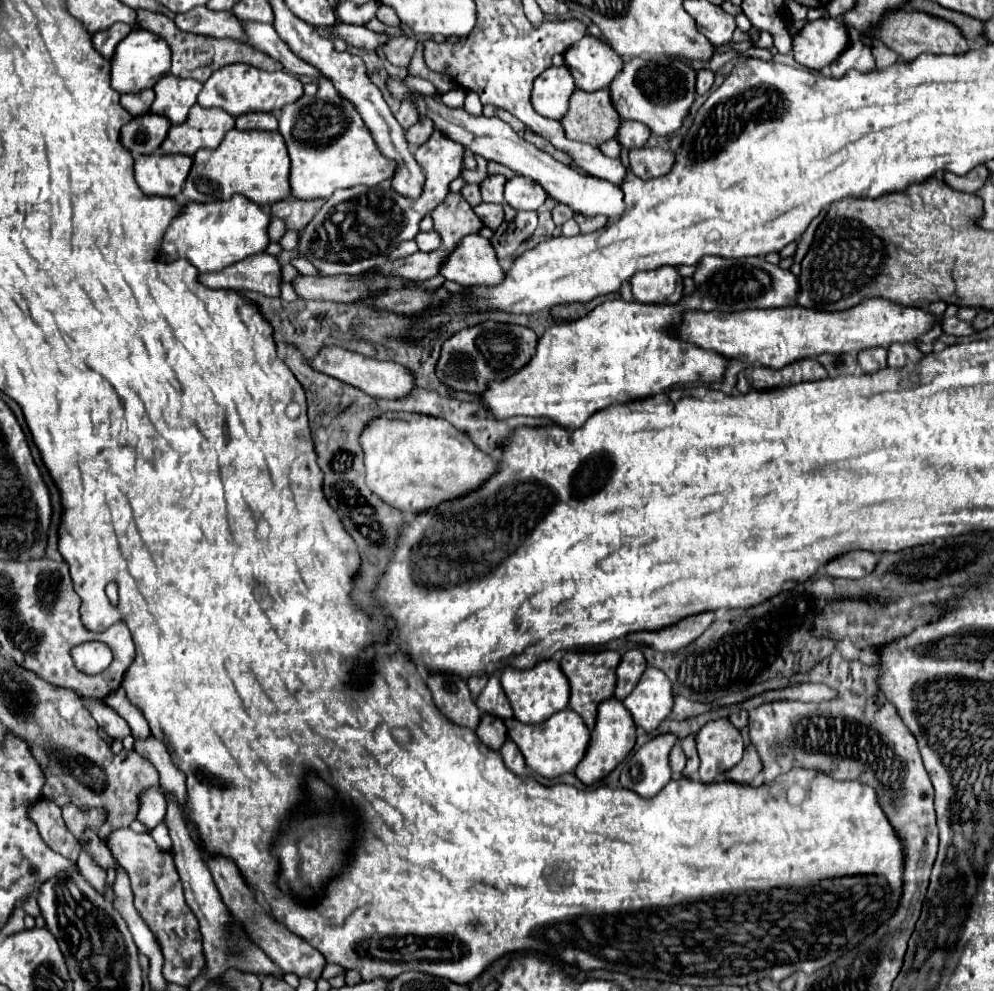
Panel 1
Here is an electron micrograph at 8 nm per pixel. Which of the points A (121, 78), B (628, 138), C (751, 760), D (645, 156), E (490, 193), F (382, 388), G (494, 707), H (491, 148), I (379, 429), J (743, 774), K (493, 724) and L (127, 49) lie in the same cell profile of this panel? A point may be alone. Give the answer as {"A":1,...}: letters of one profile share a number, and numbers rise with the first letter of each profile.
{"A":1,"B":2,"C":3,"D":4,"E":5,"F":6,"G":7,"H":8,"I":9,"J":3,"K":10,"L":1}

